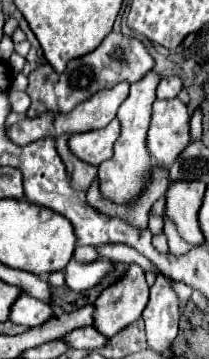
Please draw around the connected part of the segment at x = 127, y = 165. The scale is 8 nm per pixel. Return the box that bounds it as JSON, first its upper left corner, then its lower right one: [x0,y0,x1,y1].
[99,72,161,202]

